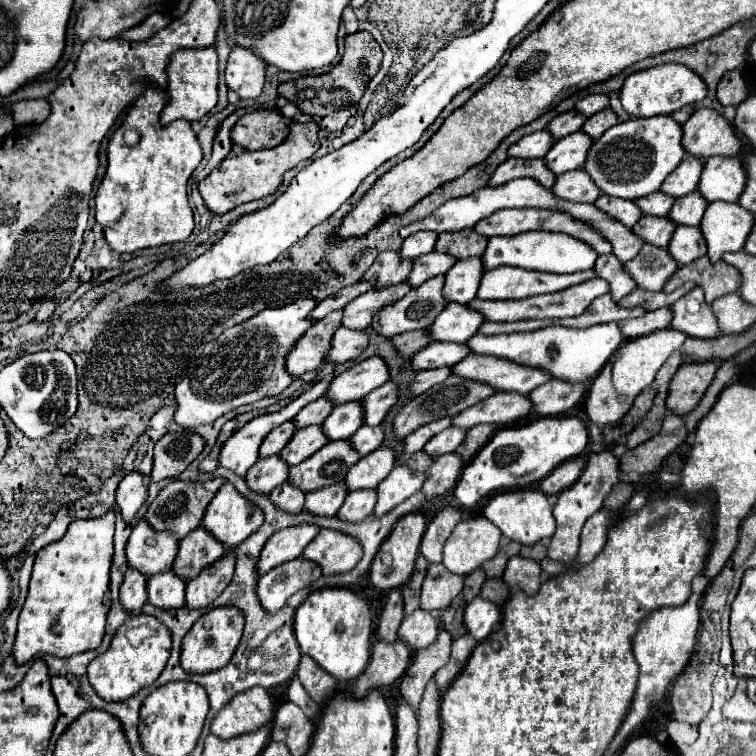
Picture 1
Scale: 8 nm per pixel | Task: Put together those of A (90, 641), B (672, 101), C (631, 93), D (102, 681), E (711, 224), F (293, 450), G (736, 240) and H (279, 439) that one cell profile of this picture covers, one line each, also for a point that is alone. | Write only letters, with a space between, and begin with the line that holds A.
A
B C
D
E G
F
H

